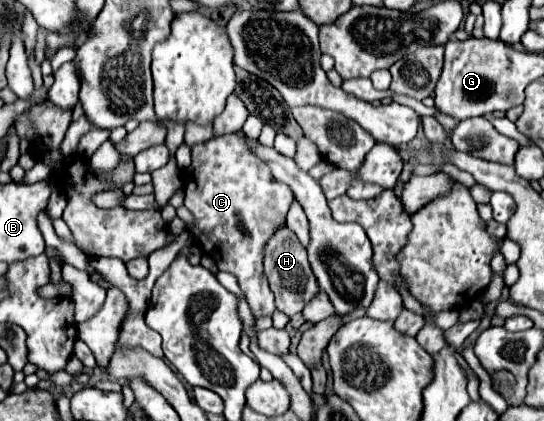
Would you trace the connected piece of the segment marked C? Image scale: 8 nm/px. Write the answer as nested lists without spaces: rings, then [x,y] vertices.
[[[237,132],[195,144],[191,152],[193,162],[185,170],[185,206],[195,216],[195,224],[189,230],[197,246],[217,262],[217,268],[237,278],[255,320],[273,316],[277,308],[263,276],[263,244],[285,222],[293,192],[273,178],[267,164],[249,150],[247,140]]]

